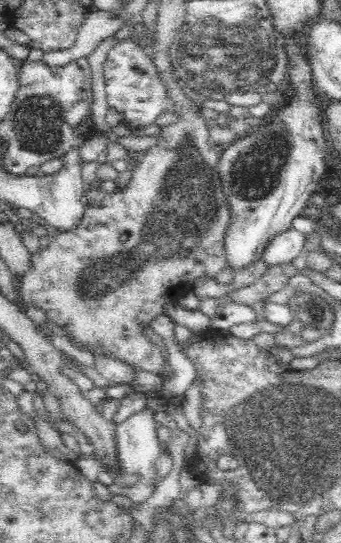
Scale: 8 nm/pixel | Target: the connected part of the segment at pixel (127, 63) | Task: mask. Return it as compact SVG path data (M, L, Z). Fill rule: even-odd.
M117 40L108 50L106 60L102 64L102 78L107 94L107 104L126 115L130 127L146 127L165 111L162 104L162 83L158 81L158 73L150 64L150 57L130 41Z

